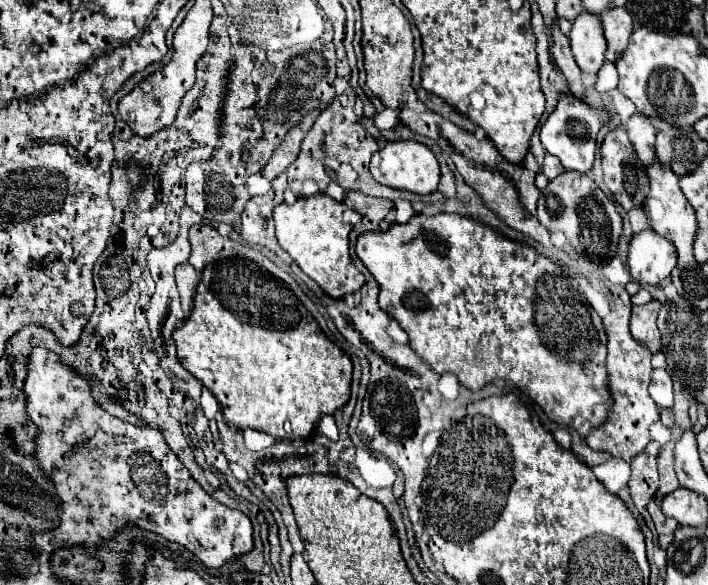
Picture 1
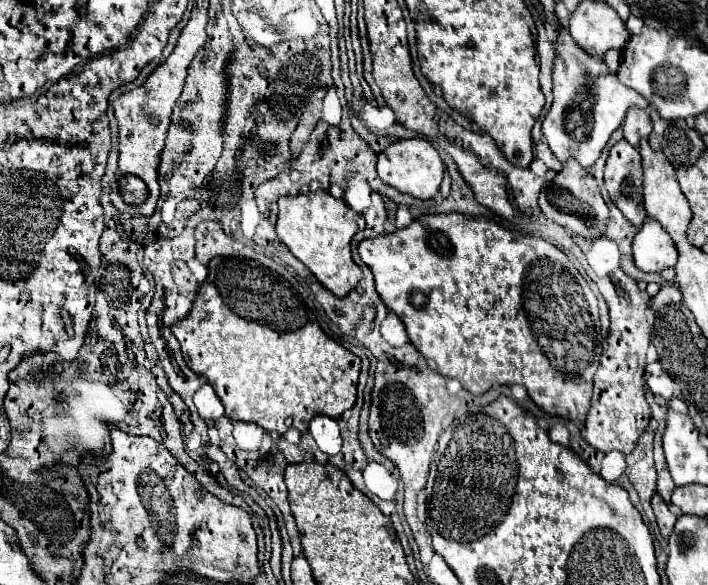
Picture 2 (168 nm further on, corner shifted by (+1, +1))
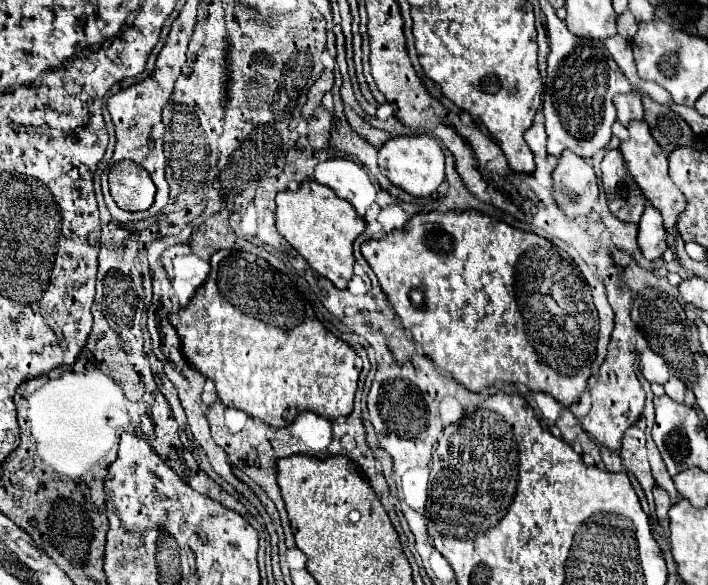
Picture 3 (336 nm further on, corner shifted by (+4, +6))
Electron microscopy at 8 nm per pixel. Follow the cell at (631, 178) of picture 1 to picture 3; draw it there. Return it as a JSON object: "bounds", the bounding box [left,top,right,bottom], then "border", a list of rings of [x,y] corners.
{"bounds":[601,150,647,224],"border":[[[609,150],[601,162],[603,188],[607,192],[609,210],[623,222],[637,224],[647,200],[643,200],[641,188],[629,176],[621,150]]]}

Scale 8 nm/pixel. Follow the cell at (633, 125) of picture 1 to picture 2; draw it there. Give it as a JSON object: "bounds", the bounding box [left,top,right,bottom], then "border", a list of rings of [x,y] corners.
{"bounds":[622,107,652,147],"border":[[[630,107],[628,113],[626,113],[626,119],[622,123],[622,129],[624,129],[624,139],[632,145],[632,147],[638,147],[640,139],[648,137],[648,133],[652,131],[652,121],[650,121],[650,115],[638,107]]]}

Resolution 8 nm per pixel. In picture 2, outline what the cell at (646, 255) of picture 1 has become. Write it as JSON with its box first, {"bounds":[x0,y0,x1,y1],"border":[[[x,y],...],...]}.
{"bounds":[634,219,678,273],"border":[[[648,219],[634,237],[634,263],[640,271],[660,273],[676,265],[678,251],[674,241],[658,221]]]}

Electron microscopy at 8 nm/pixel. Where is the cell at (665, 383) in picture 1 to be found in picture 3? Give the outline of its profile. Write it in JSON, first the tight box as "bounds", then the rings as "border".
{"bounds":[641,348,669,384],"border":[[[649,348],[641,354],[641,374],[651,382],[651,384],[667,384],[669,380],[669,368],[661,356],[651,352]]]}

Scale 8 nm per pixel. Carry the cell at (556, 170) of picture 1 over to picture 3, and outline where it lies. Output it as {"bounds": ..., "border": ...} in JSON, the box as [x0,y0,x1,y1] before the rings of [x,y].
{"bounds":[525,112,547,158],"border":[[[539,112],[533,120],[533,126],[525,132],[525,142],[529,144],[531,152],[537,156],[537,158],[547,158],[547,150],[545,150],[545,128],[543,128],[543,114]]]}

